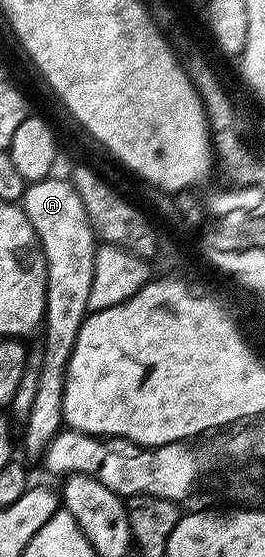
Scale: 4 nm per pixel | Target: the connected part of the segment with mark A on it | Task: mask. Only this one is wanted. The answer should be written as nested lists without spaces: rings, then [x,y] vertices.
[[[52,176],[30,183],[24,189],[21,205],[29,224],[33,224],[33,232],[39,237],[47,277],[41,327],[41,341],[44,344],[41,377],[37,379],[37,396],[29,412],[29,420],[22,427],[24,452],[39,460],[65,426],[63,393],[67,365],[69,356],[73,354],[73,344],[77,342],[77,332],[81,332],[81,324],[89,313],[87,301],[93,284],[97,239],[95,230],[89,224],[85,204],[81,204],[81,196],[77,196],[75,185],[66,177]]]

